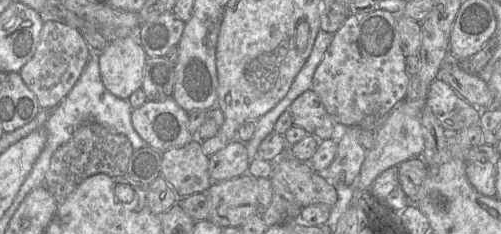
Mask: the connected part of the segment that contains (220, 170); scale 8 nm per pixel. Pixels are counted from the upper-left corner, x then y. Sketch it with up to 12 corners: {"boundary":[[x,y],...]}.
{"boundary":[[235,139],[209,157],[213,182],[248,173],[246,143]]}

